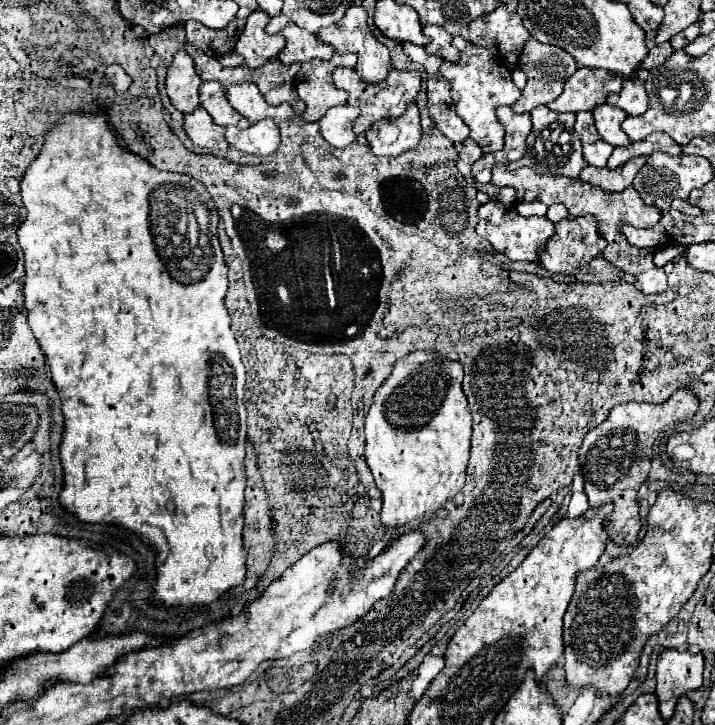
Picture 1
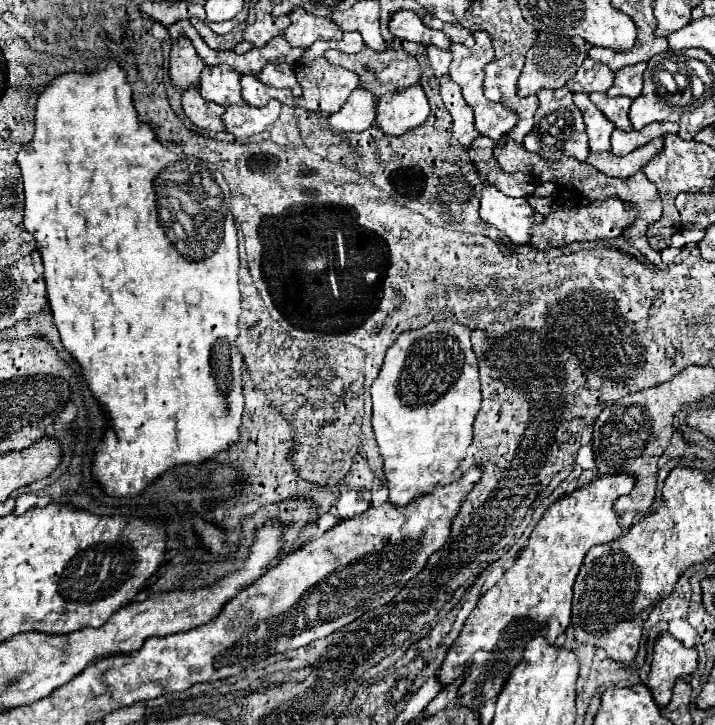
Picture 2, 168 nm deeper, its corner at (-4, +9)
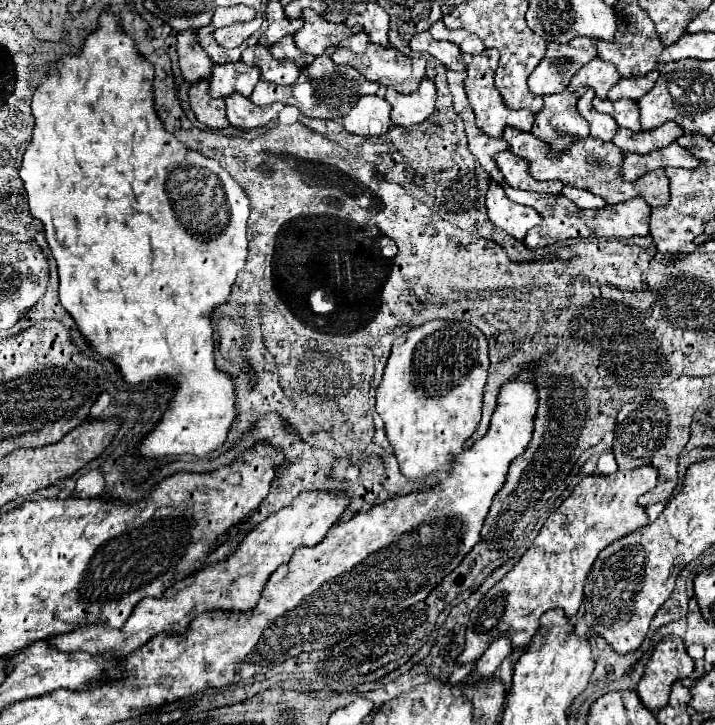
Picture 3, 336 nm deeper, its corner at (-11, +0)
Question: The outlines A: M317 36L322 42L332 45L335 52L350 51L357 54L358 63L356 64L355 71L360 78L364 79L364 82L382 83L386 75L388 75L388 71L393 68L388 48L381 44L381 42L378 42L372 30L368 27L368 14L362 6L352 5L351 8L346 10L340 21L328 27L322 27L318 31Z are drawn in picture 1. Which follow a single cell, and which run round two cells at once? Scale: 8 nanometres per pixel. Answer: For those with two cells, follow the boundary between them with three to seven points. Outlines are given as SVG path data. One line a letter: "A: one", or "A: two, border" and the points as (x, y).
A: one

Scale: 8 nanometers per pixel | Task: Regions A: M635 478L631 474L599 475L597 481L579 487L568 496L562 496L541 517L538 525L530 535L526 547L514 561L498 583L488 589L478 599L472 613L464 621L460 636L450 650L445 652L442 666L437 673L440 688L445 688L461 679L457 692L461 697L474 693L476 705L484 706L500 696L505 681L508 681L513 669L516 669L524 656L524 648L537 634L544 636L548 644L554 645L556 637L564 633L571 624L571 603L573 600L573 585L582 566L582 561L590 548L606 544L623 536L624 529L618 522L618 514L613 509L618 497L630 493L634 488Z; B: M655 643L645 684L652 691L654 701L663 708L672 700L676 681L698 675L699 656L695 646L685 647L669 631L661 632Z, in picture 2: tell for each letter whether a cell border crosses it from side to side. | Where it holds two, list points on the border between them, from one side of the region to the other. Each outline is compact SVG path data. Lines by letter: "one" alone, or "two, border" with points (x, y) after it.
A: one
B: one

